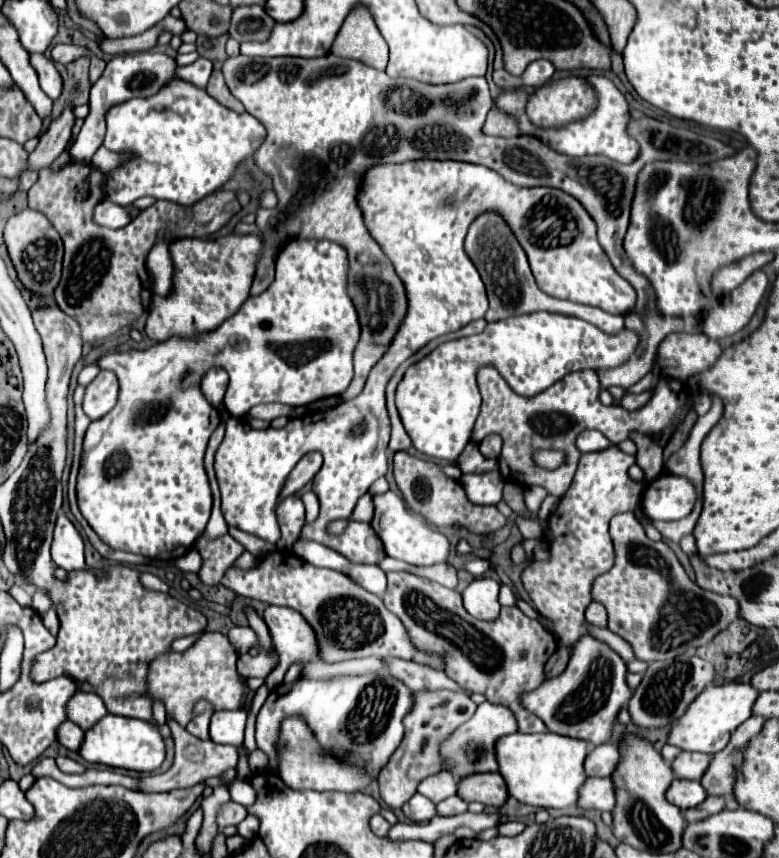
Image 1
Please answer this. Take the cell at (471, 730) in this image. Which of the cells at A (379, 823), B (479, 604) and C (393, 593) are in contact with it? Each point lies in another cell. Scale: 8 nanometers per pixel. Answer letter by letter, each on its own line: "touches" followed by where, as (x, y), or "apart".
A: apart
B: apart
C: touches (508, 709)

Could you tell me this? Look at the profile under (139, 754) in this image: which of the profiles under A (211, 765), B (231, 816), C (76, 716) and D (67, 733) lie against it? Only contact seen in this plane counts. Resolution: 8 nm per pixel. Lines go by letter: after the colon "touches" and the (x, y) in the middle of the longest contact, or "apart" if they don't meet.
A: touches (149, 773)
B: apart
C: touches (97, 723)
D: touches (83, 740)

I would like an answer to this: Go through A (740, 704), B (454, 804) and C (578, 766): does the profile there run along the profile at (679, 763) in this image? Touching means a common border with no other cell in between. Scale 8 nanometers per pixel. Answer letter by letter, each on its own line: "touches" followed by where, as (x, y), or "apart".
A: touches (698, 751)
B: apart
C: apart

